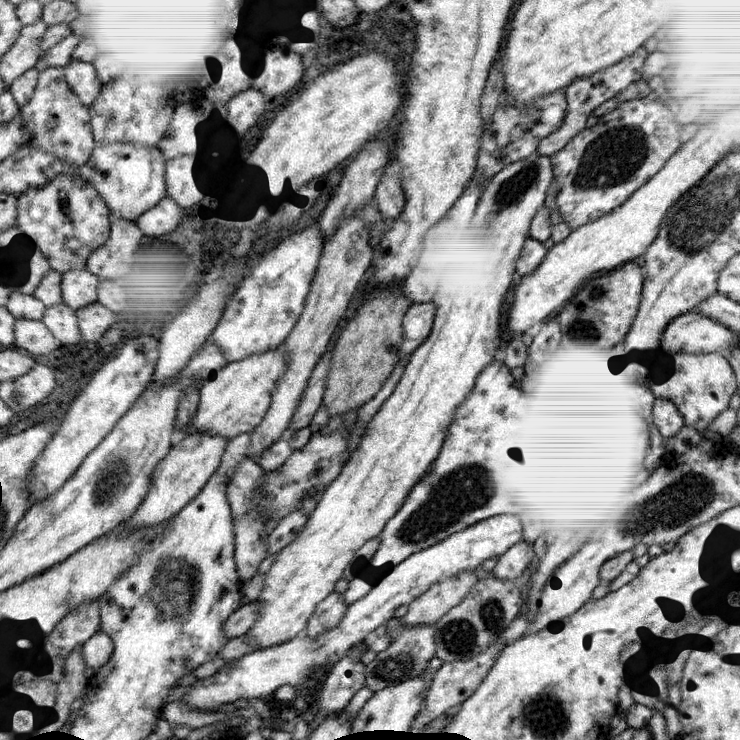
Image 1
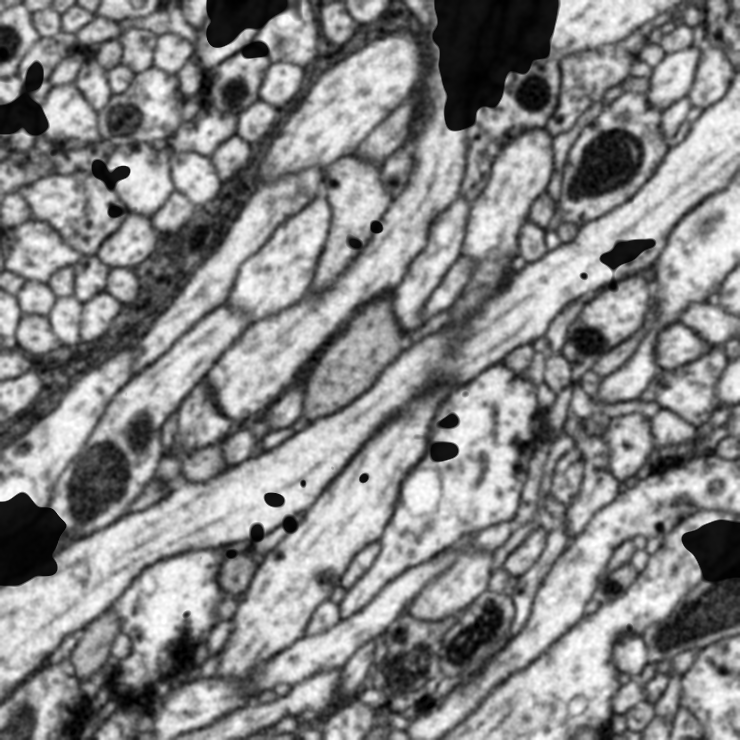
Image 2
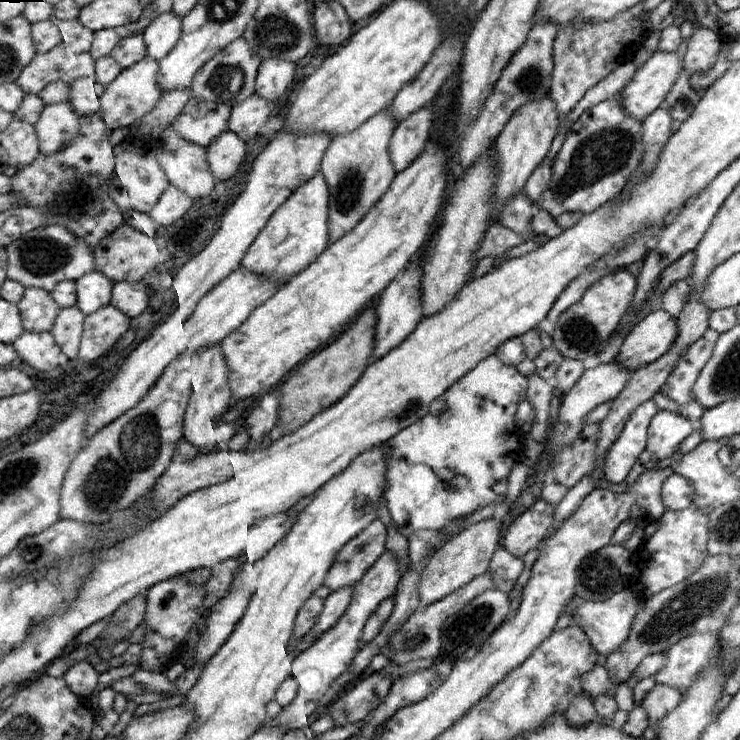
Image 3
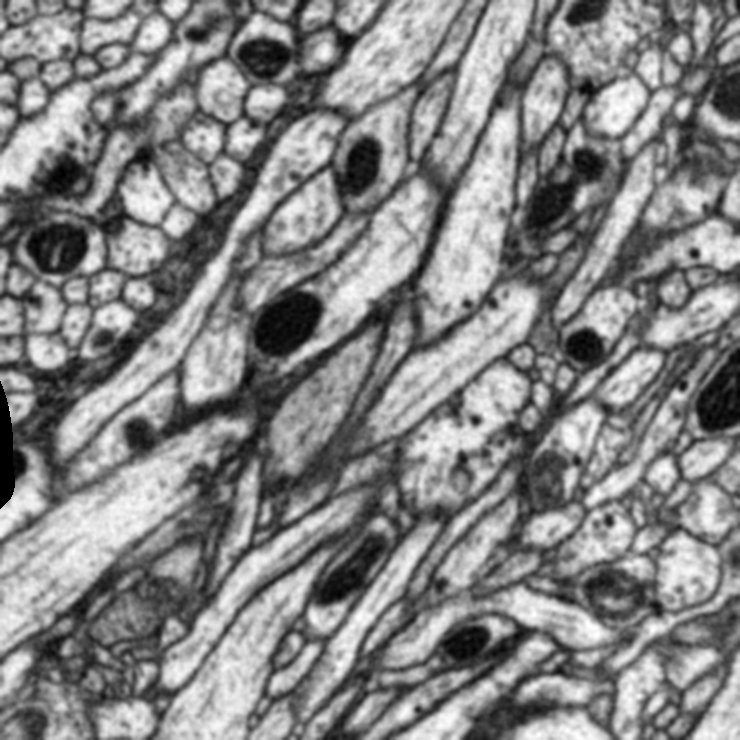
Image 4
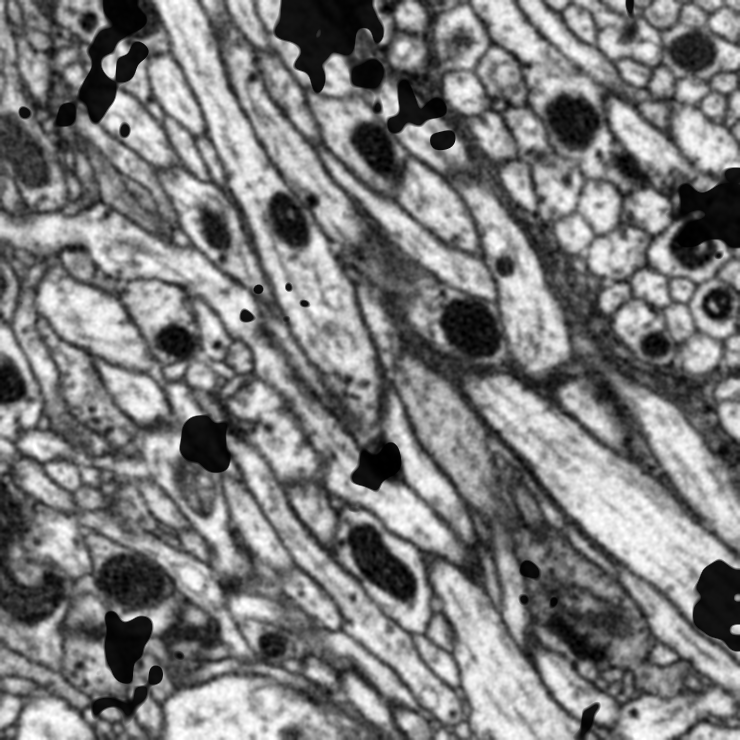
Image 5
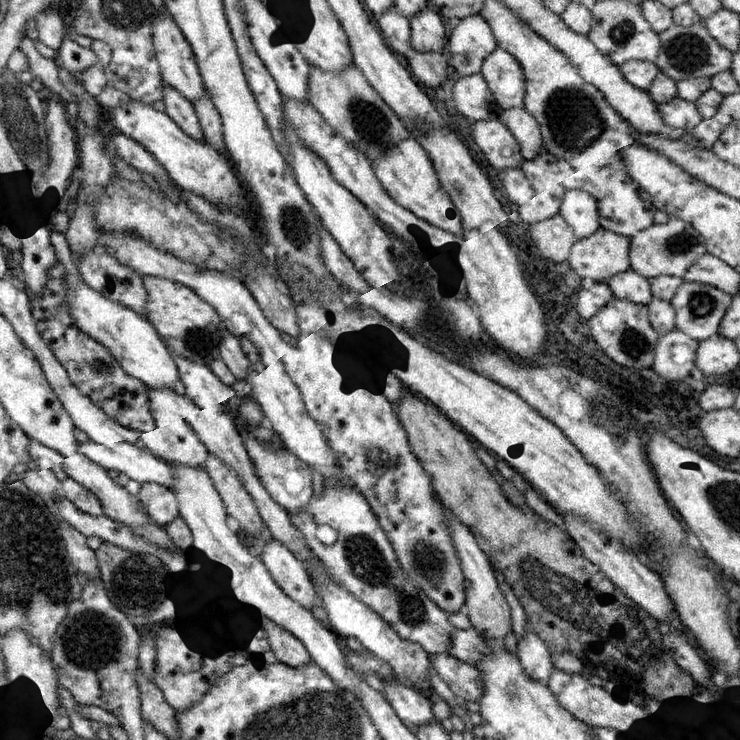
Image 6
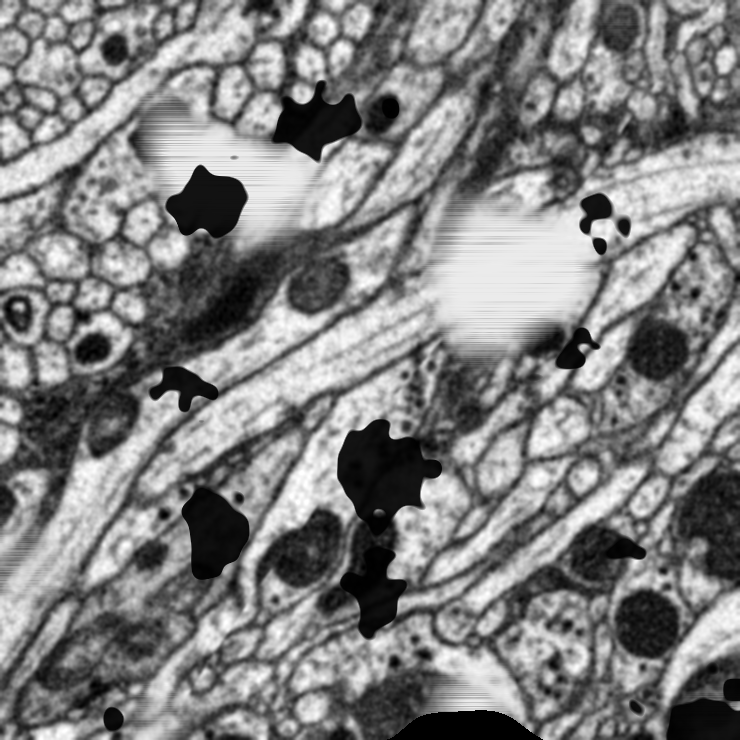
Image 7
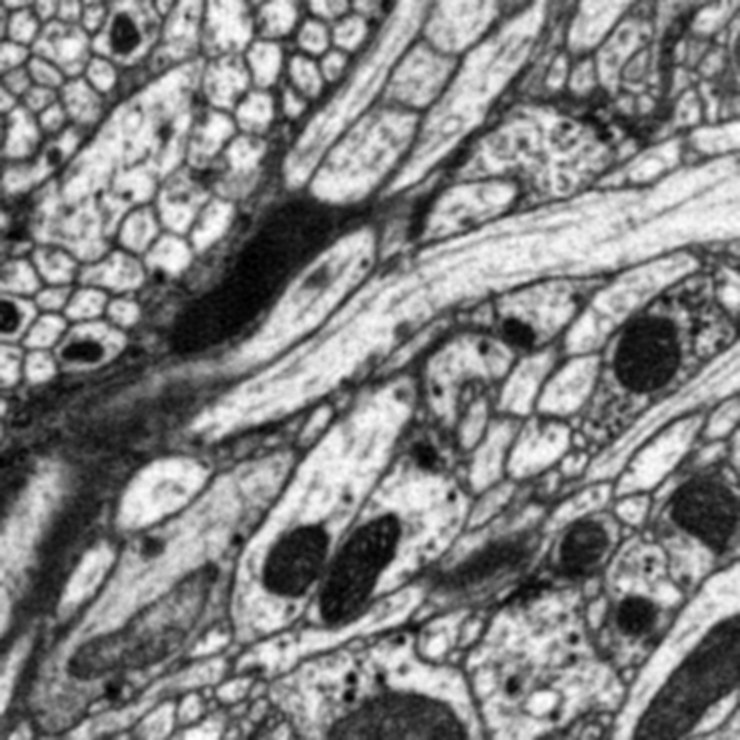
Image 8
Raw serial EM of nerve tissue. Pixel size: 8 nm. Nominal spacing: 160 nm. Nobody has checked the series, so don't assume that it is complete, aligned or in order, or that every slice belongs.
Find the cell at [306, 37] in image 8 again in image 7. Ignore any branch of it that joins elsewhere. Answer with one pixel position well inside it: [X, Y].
[324, 29]

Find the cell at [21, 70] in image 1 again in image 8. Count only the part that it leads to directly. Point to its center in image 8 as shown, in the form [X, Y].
[71, 46]

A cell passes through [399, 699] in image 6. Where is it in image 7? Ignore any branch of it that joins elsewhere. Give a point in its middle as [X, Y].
[310, 709]

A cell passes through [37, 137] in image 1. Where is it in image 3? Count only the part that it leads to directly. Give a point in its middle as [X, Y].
[60, 123]

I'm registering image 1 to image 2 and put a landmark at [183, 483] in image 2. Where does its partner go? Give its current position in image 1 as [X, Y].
[193, 484]

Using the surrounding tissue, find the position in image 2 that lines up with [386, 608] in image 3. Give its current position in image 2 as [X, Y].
[390, 619]

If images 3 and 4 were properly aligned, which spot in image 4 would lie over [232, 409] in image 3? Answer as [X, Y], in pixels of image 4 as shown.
[242, 419]

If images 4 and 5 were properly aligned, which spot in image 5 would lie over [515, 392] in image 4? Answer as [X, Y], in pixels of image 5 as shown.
[237, 400]

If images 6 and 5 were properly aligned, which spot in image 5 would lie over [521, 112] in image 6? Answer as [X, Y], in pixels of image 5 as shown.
[519, 111]

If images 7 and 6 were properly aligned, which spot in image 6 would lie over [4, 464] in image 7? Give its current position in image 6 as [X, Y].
[718, 459]

